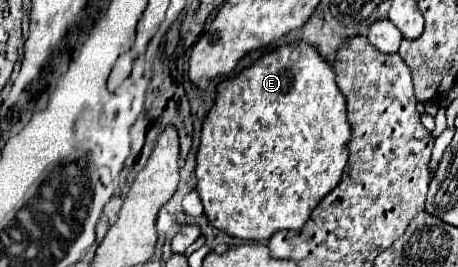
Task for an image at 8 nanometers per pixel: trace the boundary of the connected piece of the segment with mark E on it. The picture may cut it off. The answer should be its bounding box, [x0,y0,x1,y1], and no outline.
[196,41,352,241]

